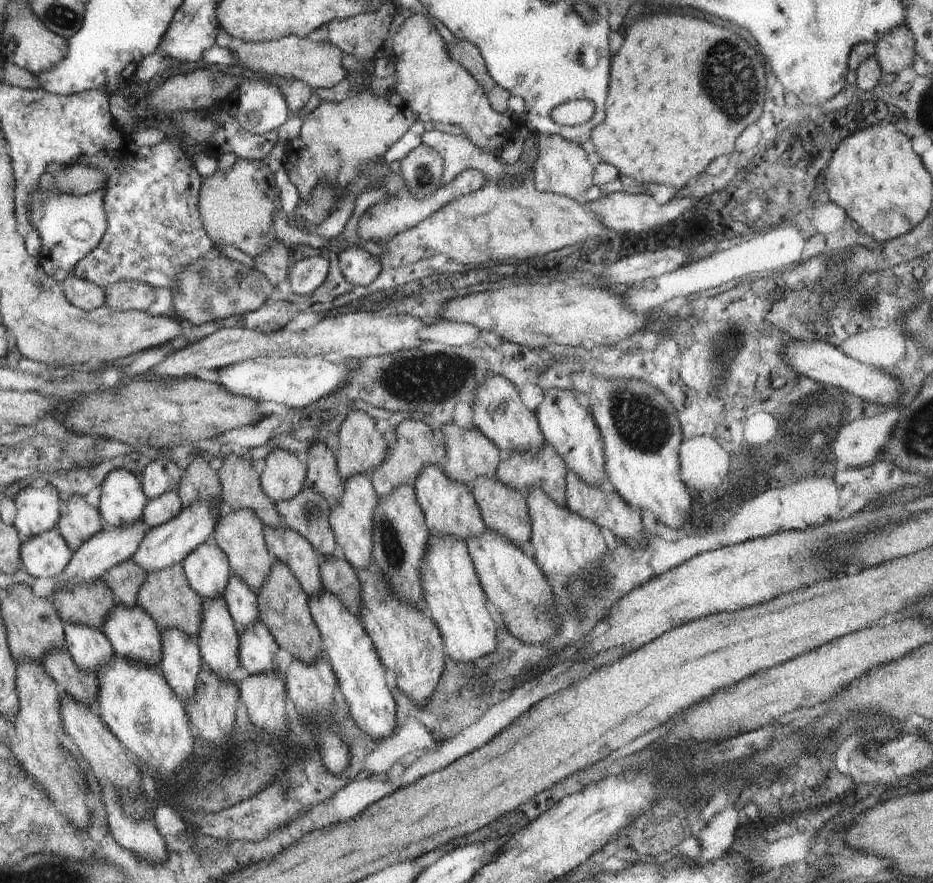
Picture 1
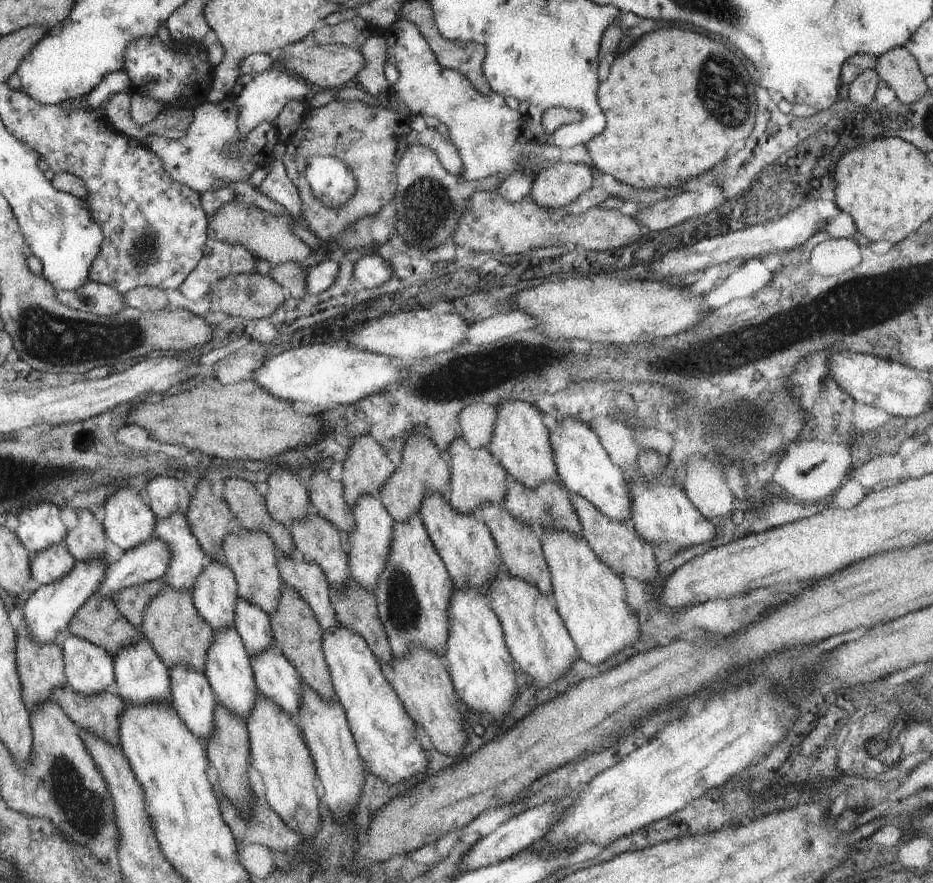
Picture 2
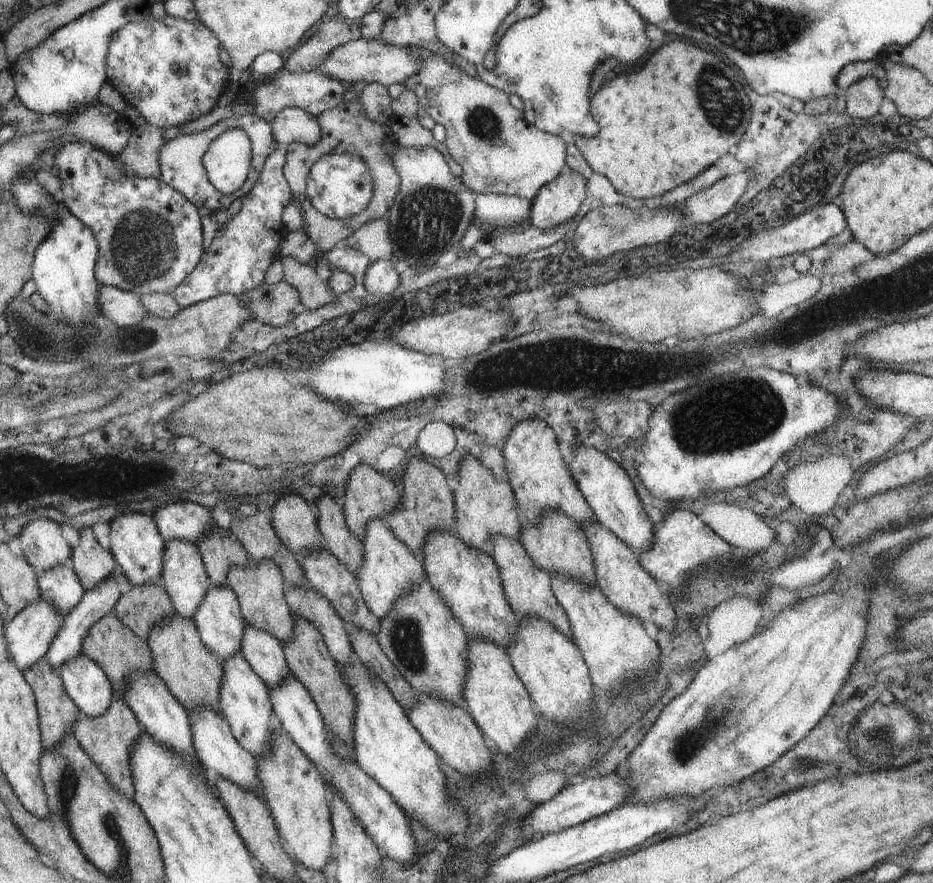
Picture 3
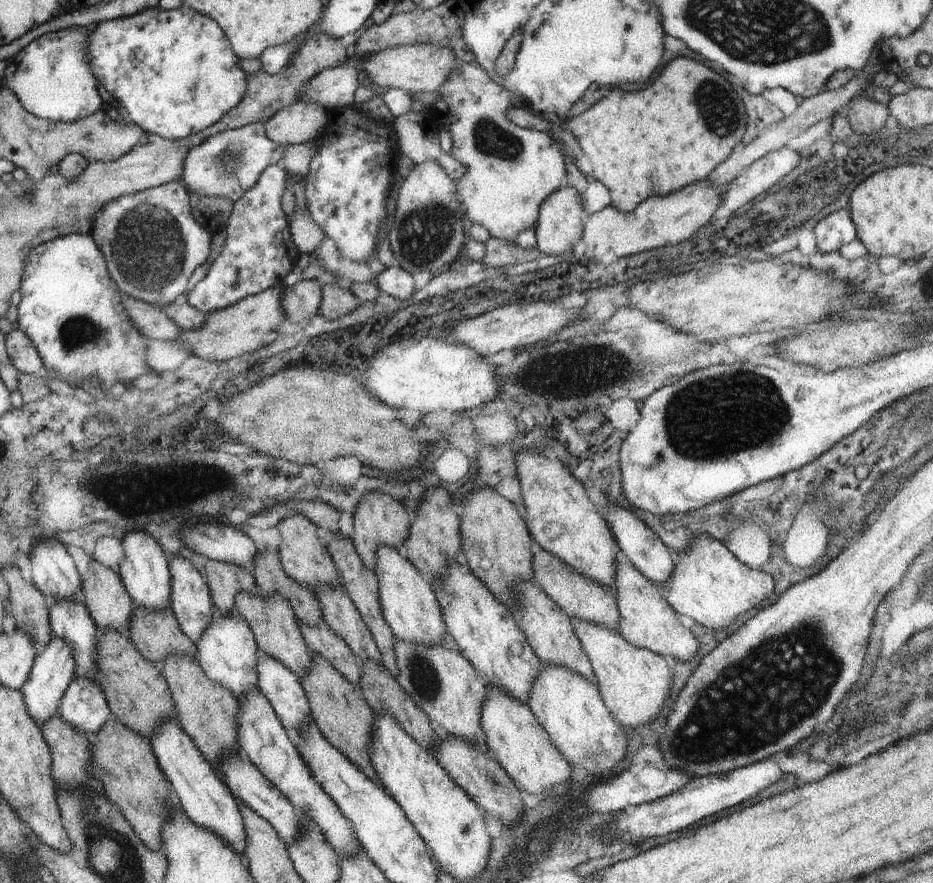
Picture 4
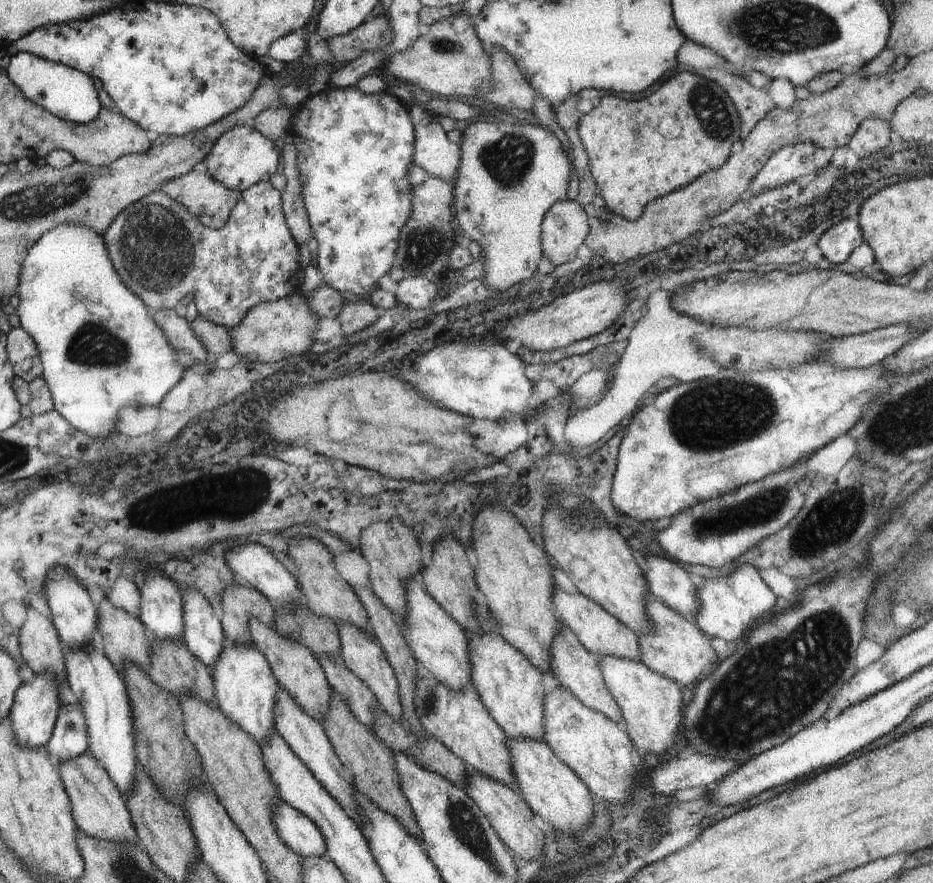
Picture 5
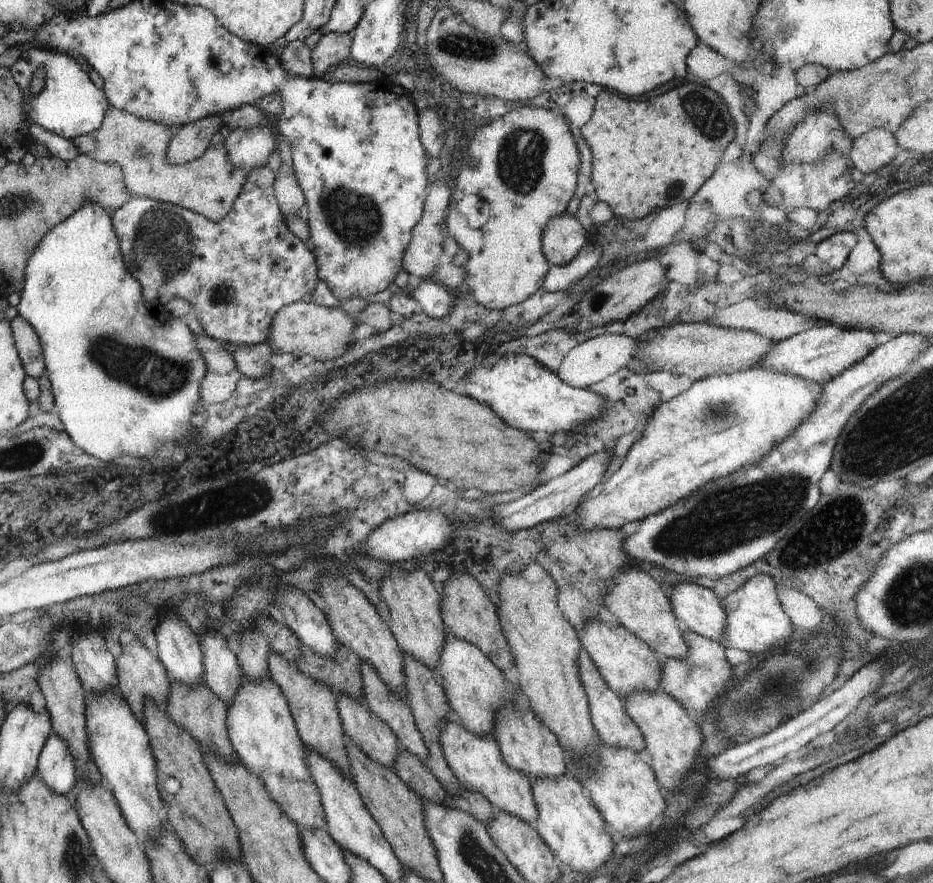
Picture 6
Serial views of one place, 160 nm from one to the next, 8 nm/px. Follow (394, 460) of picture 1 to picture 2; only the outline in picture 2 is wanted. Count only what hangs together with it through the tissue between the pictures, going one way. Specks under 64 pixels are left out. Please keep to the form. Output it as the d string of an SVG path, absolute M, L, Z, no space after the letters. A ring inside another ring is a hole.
M422 433L413 434L407 439L401 452L401 465L377 492L379 501L396 522L406 522L412 515L418 515L422 499L429 494L436 493L445 499L449 496L450 468L433 441Z

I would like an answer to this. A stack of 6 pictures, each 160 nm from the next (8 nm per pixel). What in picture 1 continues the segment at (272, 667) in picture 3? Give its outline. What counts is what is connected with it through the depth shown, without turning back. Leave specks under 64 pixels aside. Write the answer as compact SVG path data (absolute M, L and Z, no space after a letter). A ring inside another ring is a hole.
M230 575L223 598L237 626L247 627L259 621L257 594L236 575Z

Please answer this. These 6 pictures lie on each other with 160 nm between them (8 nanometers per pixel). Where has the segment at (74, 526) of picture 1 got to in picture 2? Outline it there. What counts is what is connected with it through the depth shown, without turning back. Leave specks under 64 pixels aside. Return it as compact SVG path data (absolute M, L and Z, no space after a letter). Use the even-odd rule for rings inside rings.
M80 509L77 511L78 525L66 533L62 544L69 550L69 553L77 561L85 561L96 557L97 559L104 559L106 544L108 544L108 537L104 532L103 526L94 518L92 512L88 509Z

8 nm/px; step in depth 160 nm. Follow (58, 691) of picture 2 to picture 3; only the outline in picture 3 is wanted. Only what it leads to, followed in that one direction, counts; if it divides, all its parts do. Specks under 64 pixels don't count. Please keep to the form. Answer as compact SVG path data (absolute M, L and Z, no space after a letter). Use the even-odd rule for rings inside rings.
M114 698L112 702L107 706L105 714L97 716L96 718L90 718L84 713L79 712L78 718L71 724L71 732L75 736L75 739L80 743L80 746L86 751L86 754L96 763L99 771L103 772L103 775L109 780L109 783L113 786L115 791L120 791L127 799L133 800L133 778L132 771L130 770L129 750L133 747L133 744L137 741L137 738L144 733L143 727L140 721L136 718L136 715L132 712L132 709L124 702L122 698Z

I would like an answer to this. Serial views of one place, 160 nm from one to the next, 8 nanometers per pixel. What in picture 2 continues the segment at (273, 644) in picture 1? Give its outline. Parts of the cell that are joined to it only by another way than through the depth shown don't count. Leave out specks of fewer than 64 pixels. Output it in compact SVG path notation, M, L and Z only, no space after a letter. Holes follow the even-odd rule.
M276 646L249 657L257 690L283 708L296 723L302 696L302 679L297 670Z

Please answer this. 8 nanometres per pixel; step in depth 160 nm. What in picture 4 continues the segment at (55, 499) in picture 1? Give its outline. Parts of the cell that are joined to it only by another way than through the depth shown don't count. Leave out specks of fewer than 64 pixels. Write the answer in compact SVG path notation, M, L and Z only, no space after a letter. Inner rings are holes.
M59 541L36 542L30 552L32 581L42 592L48 607L57 600L75 599L80 596L81 578L72 556Z

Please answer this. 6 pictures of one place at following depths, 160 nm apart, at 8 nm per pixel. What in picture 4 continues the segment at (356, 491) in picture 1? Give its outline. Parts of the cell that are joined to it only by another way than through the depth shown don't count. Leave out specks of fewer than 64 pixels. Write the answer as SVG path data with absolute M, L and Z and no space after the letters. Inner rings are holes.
M378 547L376 551L375 577L377 578L379 605L382 616L399 639L433 645L444 641L447 626L439 607L432 584L394 547Z

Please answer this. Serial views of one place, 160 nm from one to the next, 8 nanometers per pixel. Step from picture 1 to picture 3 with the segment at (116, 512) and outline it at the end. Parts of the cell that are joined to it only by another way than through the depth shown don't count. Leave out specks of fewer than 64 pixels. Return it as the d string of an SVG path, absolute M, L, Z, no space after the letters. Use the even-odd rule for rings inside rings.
M136 512L120 513L110 522L110 542L109 551L120 564L129 582L134 585L144 583L156 583L157 577L161 575L163 563L164 540L158 532L153 517Z

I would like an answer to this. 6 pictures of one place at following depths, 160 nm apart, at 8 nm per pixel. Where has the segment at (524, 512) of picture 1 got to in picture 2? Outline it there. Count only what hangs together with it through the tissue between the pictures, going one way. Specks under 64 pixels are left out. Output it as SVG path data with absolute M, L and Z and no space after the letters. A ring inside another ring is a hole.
M494 503L479 504L479 507L475 508L474 515L488 527L496 543L503 567L506 568L507 572L536 587L555 606L551 574L543 557L541 540L538 539L534 529L520 519L515 519L515 516L506 511L502 505Z

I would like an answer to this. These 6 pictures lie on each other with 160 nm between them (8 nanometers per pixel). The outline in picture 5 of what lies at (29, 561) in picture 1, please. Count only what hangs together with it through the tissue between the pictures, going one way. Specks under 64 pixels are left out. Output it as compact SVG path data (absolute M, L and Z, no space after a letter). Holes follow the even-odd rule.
M96 647L70 650L66 652L66 680L72 688L81 706L87 726L89 750L96 757L102 768L110 775L115 787L121 792L129 793L133 787L138 764L135 749L133 716L129 707L123 678L114 670L110 660Z

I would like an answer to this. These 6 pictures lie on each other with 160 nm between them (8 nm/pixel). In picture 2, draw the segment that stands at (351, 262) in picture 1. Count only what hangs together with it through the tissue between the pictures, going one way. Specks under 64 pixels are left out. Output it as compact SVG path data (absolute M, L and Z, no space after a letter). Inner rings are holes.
M376 251L366 252L355 261L353 275L364 288L372 290L386 284L394 269L392 261L384 259Z

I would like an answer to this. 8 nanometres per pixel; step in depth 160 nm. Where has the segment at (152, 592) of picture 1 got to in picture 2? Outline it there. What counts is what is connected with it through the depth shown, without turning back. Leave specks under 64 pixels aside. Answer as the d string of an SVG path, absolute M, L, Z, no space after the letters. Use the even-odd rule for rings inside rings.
M161 578L163 585L160 592L150 600L144 609L141 631L152 643L154 650L169 669L179 664L187 664L195 671L203 673L206 655L215 633L206 620L196 610L191 597L191 591L179 591L171 587L165 578Z

